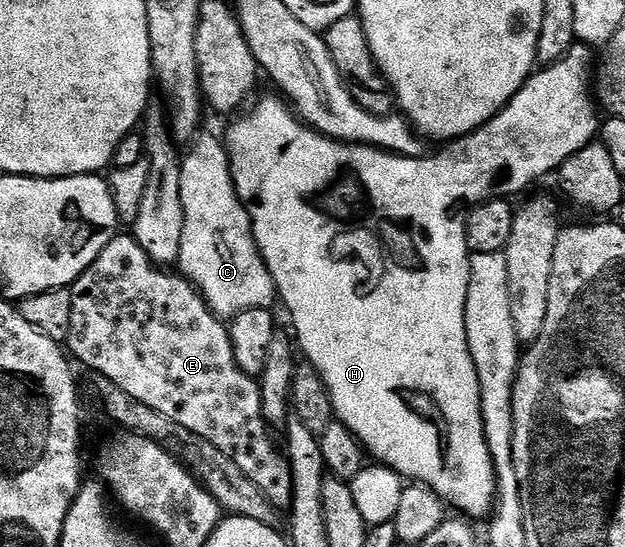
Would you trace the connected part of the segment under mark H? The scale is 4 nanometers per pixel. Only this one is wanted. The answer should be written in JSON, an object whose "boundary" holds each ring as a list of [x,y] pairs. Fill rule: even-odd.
{"boundary":[[[578,41],[574,43],[573,48],[565,54],[562,59],[555,65],[550,67],[541,67],[536,73],[529,76],[529,80],[521,86],[519,93],[515,93],[515,97],[511,97],[509,102],[494,119],[487,121],[482,125],[478,131],[473,131],[469,135],[462,135],[461,138],[452,140],[448,144],[446,151],[441,151],[437,156],[426,157],[423,159],[404,159],[401,155],[390,155],[388,151],[379,151],[376,147],[363,147],[354,145],[352,143],[339,143],[335,139],[329,139],[325,135],[319,134],[313,130],[312,127],[306,125],[294,112],[291,110],[290,104],[284,98],[278,97],[276,94],[269,95],[266,99],[258,98],[252,104],[253,111],[246,110],[244,113],[238,114],[232,120],[233,123],[229,127],[229,139],[227,138],[227,150],[229,152],[229,171],[233,174],[233,184],[237,190],[237,196],[240,197],[241,202],[246,204],[249,209],[249,220],[253,223],[253,239],[257,243],[257,250],[260,254],[262,263],[267,265],[267,269],[273,278],[273,285],[276,294],[285,302],[287,310],[293,314],[293,327],[297,330],[295,334],[295,343],[301,351],[305,354],[304,358],[313,368],[319,373],[319,377],[324,381],[327,393],[333,402],[333,414],[341,422],[341,424],[349,430],[354,437],[360,441],[362,447],[370,456],[373,455],[378,464],[383,467],[389,467],[392,471],[396,471],[398,475],[404,477],[409,481],[416,481],[426,487],[430,487],[439,498],[445,500],[450,508],[453,507],[454,512],[460,513],[462,516],[468,517],[470,520],[478,521],[484,520],[486,516],[494,510],[495,500],[497,498],[497,470],[493,467],[493,458],[489,452],[487,445],[487,437],[485,436],[485,422],[483,421],[483,413],[481,412],[481,386],[479,385],[479,377],[475,373],[475,361],[471,361],[471,353],[467,345],[467,329],[465,328],[465,306],[467,305],[467,289],[469,288],[469,261],[471,252],[467,245],[467,237],[465,236],[465,216],[467,214],[468,205],[476,205],[478,203],[486,203],[488,199],[494,197],[514,197],[520,191],[525,191],[532,185],[536,179],[541,179],[544,175],[552,176],[562,165],[567,161],[567,157],[571,157],[575,153],[579,153],[579,149],[583,149],[587,144],[594,142],[599,135],[599,118],[597,119],[597,111],[599,112],[598,104],[595,102],[595,95],[591,88],[595,83],[595,51],[592,47],[586,47],[584,43]]]}

